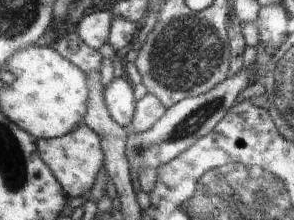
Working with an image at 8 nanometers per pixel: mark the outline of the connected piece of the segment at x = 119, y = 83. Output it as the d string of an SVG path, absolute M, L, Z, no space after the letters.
M125 75L108 83L104 90L104 99L113 120L126 131L130 131L138 103L133 93L133 85Z

